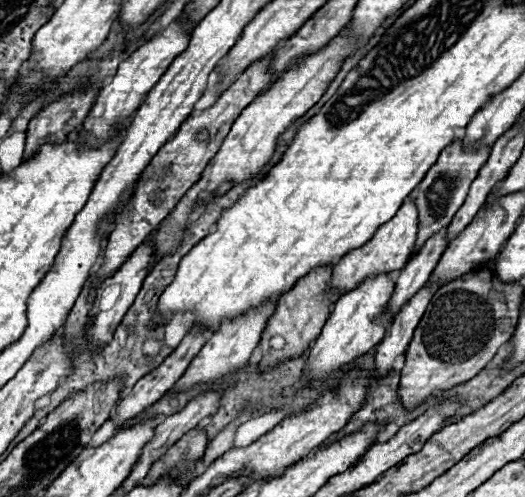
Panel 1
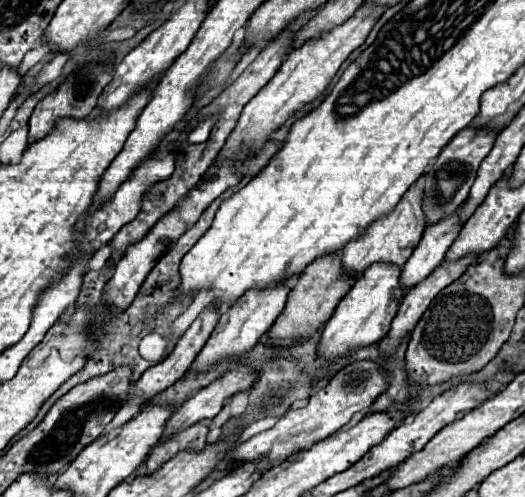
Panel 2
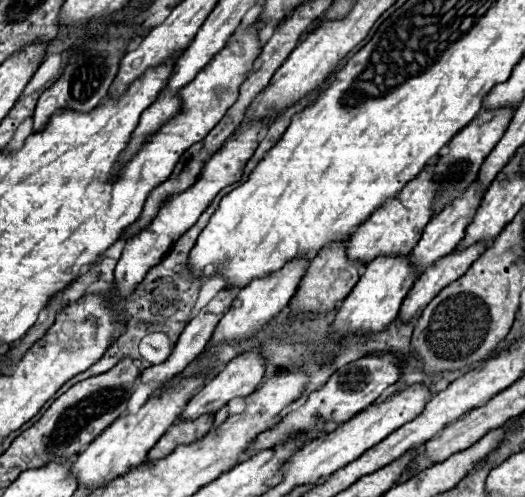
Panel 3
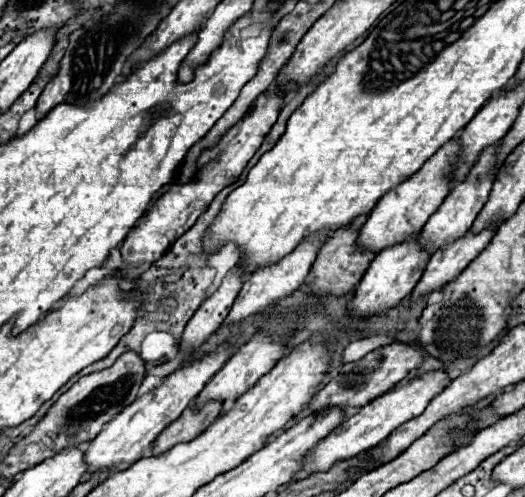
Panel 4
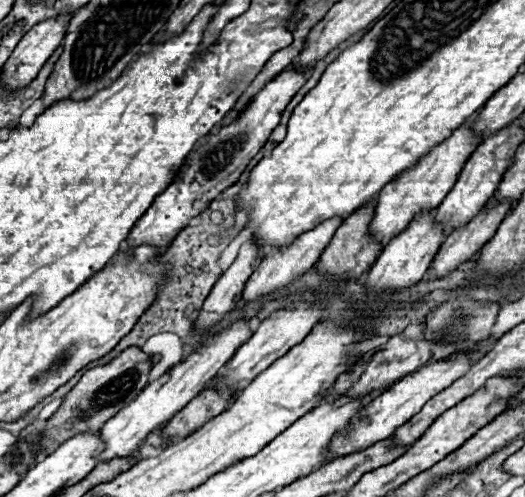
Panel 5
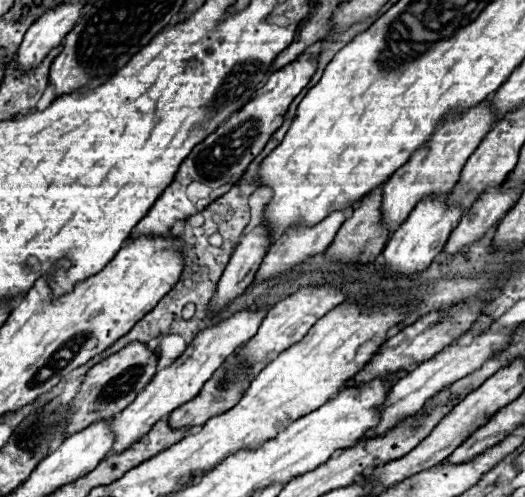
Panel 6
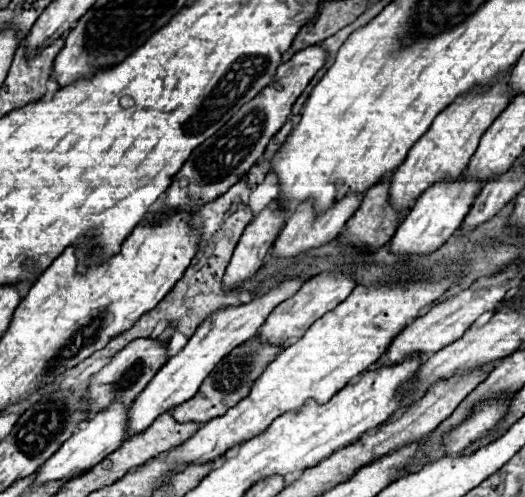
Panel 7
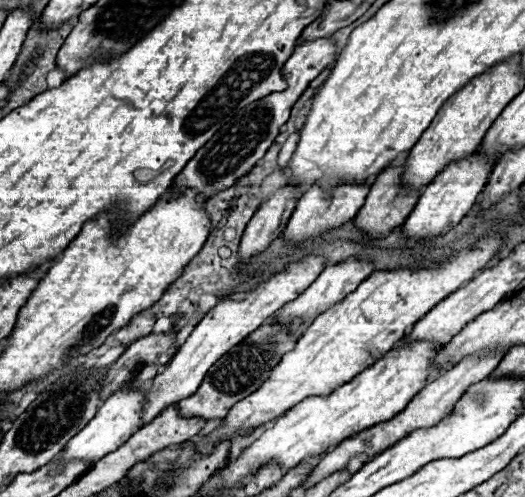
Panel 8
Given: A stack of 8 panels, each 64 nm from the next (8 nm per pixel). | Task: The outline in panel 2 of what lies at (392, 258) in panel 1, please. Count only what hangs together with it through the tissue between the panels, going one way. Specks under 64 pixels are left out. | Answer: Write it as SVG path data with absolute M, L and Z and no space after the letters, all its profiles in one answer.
M412 184L408 188L408 192L402 196L402 200L396 204L394 212L380 216L376 222L372 222L366 232L362 236L358 236L356 240L352 240L350 244L346 244L346 248L342 250L342 264L346 270L354 270L356 276L360 276L370 264L374 262L388 262L388 264L396 264L402 266L406 264L406 260L410 258L410 254L414 252L414 248L418 246L418 240L422 238L422 232L426 228L426 216L422 210L422 186Z

